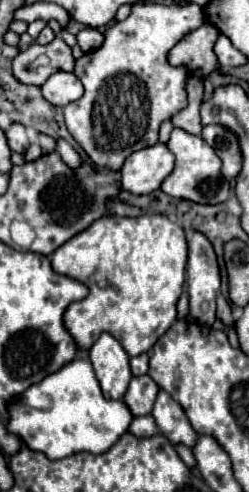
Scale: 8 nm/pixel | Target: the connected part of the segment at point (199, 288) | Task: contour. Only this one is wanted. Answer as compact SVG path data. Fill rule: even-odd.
M194 233L188 241L188 293L190 317L202 325L216 321L216 293L220 289L220 269L204 235Z

